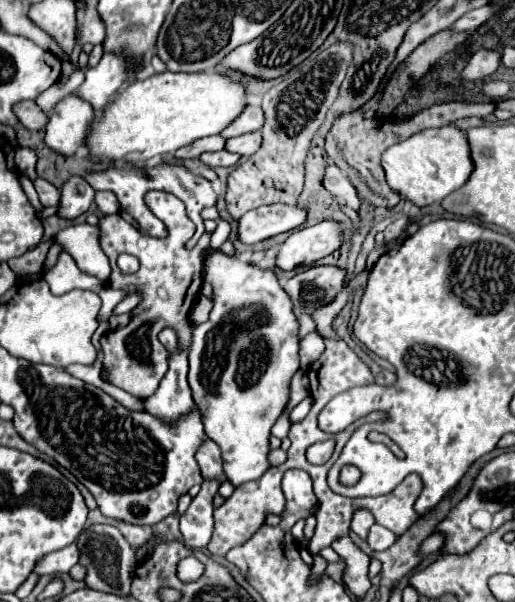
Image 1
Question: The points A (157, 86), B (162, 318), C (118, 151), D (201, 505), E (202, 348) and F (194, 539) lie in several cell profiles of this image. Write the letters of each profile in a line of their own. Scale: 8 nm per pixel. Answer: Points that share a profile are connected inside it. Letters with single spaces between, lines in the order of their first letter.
A C
B
D F
E

